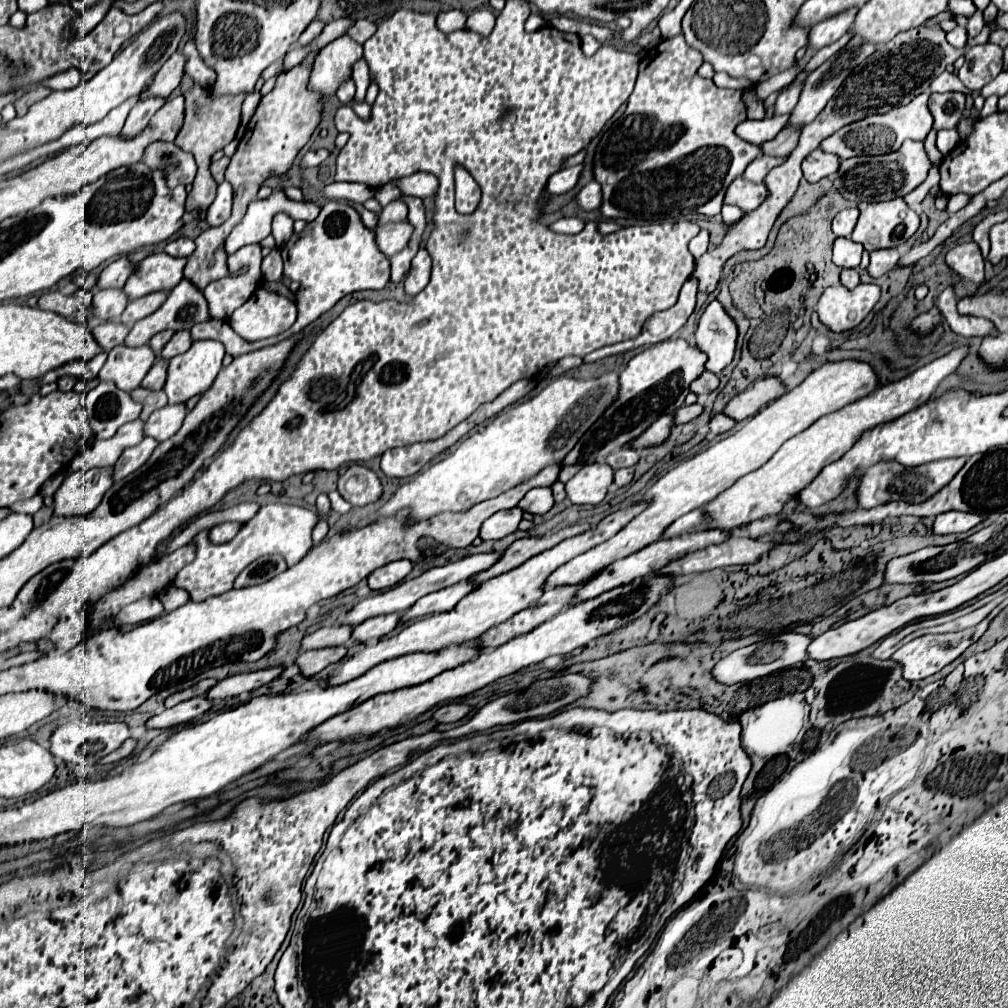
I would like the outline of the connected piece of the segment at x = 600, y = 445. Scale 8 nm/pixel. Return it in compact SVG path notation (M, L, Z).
M670 338L636 354L628 362L628 366L620 372L618 398L580 438L580 442L564 458L562 466L602 462L614 450L636 440L662 414L672 414L676 408L684 404L684 398L690 392L690 382L704 372L704 362L706 362L706 354L700 352L698 348L692 348L688 342L680 338Z

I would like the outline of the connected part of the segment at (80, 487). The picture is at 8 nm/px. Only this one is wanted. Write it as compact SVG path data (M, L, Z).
M92 468L88 472L70 472L54 494L54 514L82 516L92 512L106 490L114 484L114 468Z

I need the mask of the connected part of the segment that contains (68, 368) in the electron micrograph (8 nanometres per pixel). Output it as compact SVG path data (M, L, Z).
M101 352L88 362L72 361L59 368L51 370L41 378L41 386L50 382L57 382L59 378L70 375L77 380L90 380L97 377L106 362L108 353Z

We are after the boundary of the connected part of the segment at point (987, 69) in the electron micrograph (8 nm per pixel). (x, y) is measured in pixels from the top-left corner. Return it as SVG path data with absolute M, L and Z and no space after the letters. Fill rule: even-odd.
M978 44L966 50L966 62L958 76L968 90L982 90L1002 70L1002 48L998 44Z

